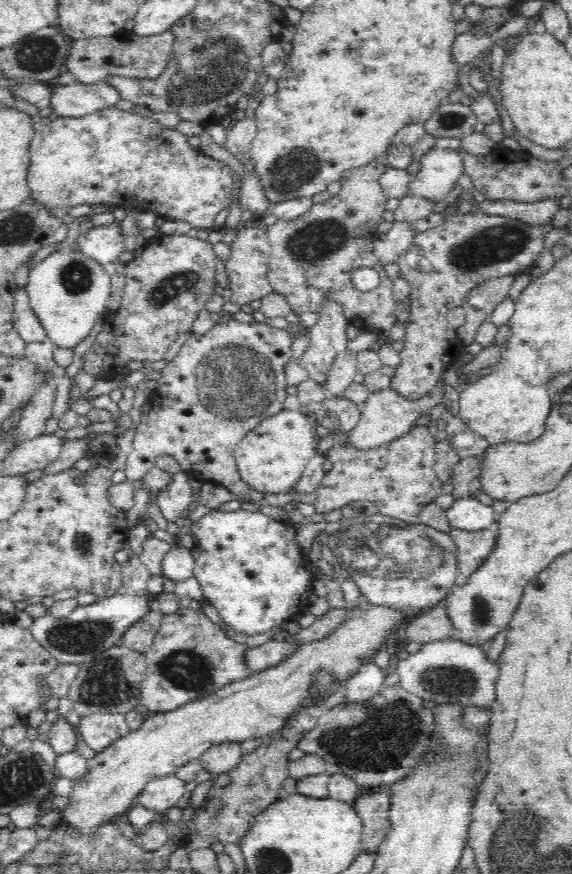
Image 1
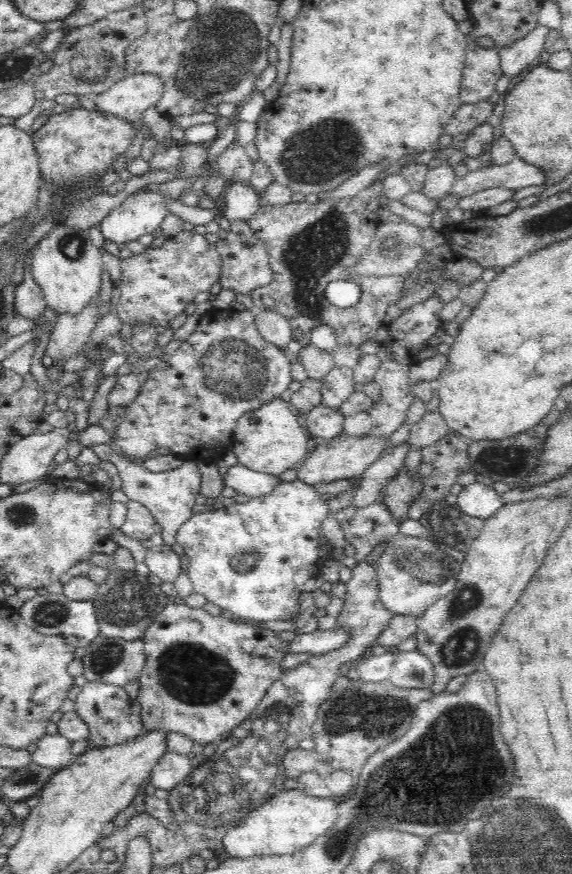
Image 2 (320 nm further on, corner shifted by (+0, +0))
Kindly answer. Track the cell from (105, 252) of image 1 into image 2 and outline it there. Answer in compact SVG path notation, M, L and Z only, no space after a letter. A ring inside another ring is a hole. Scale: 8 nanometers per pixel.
M139 190L130 194L101 221L104 239L120 245L150 235L171 213L167 208L169 199L165 192Z

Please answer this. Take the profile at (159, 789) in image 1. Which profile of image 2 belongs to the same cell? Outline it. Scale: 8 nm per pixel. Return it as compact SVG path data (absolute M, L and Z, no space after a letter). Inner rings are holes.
M167 751L160 757L158 764L154 764L149 776L155 788L170 790L182 782L194 769L188 756Z

